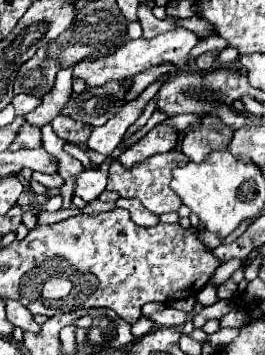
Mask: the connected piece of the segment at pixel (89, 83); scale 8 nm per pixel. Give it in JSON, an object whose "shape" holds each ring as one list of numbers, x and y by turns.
{"shape":[[174,29,164,35,156,35,150,41,146,41,146,39,126,41,120,47,116,47,112,53,108,53,106,57,98,57,92,61,86,59,86,61,76,63,76,67,72,67,72,77,74,77,74,81,84,79,86,87,100,87,100,85,108,83,110,79,132,79,134,75,138,75,154,65,160,65,160,63,174,63,180,69,184,69,188,53,196,43,198,43,198,37,188,29]]}

